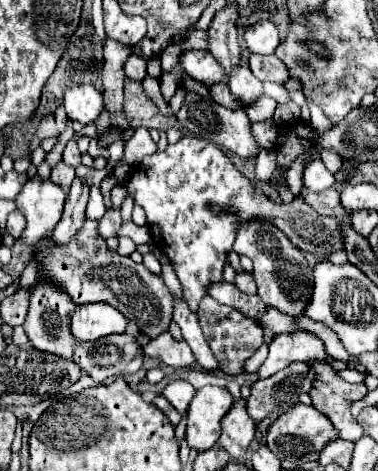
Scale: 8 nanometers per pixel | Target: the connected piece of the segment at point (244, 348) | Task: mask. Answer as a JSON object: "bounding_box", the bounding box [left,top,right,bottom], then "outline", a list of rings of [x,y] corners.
{"bounding_box":[198,297,264,375],"outline":[[[204,297],[200,301],[198,319],[200,319],[200,327],[204,331],[204,337],[206,337],[212,353],[216,355],[216,359],[220,363],[220,371],[224,371],[228,375],[240,375],[242,363],[248,357],[252,357],[254,351],[264,343],[262,341],[262,327],[254,319],[246,317],[240,311],[228,313],[228,305],[222,305],[212,297]]]}

